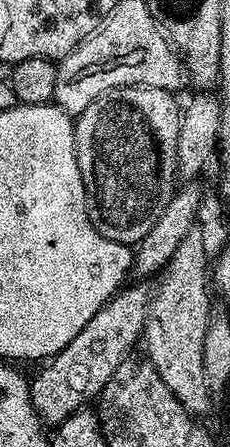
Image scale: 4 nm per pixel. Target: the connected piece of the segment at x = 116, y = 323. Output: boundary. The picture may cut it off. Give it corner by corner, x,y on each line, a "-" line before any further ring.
127,285
119,290
114,297
109,298
96,312
96,316
92,316
92,320
88,320
88,324
84,324
81,332
58,354
49,359
43,365
46,367
35,378
31,377
29,379
32,404
47,427
58,427
61,422
68,420
68,416
72,416
87,404
93,403
108,384
108,380
116,372
116,368
120,368
120,364
125,358
131,357
131,354
135,351
133,350
134,345
139,345
142,329
146,326
146,313
150,307
152,294
149,289
146,291
142,287
145,285
134,285
138,286

